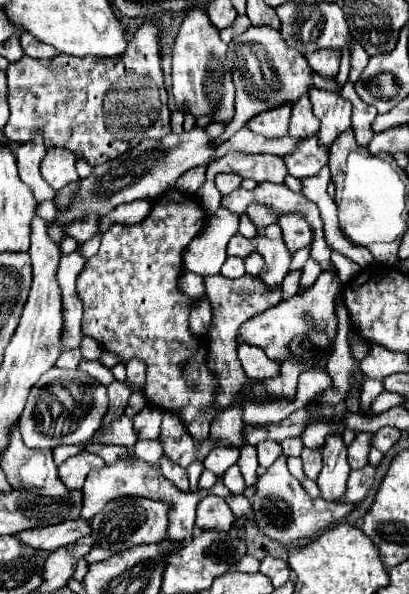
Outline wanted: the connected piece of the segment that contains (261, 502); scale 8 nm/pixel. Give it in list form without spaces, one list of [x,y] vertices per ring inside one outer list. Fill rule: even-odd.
[[[281,455],[267,471],[263,471],[259,475],[259,481],[255,485],[257,491],[251,497],[251,505],[255,509],[259,529],[267,537],[271,537],[283,545],[291,545],[305,537],[307,539],[315,537],[319,531],[325,531],[329,525],[343,519],[355,507],[355,505],[343,505],[343,503],[329,503],[323,499],[311,499],[307,495],[307,491],[301,487],[301,483],[289,473],[285,455]]]

